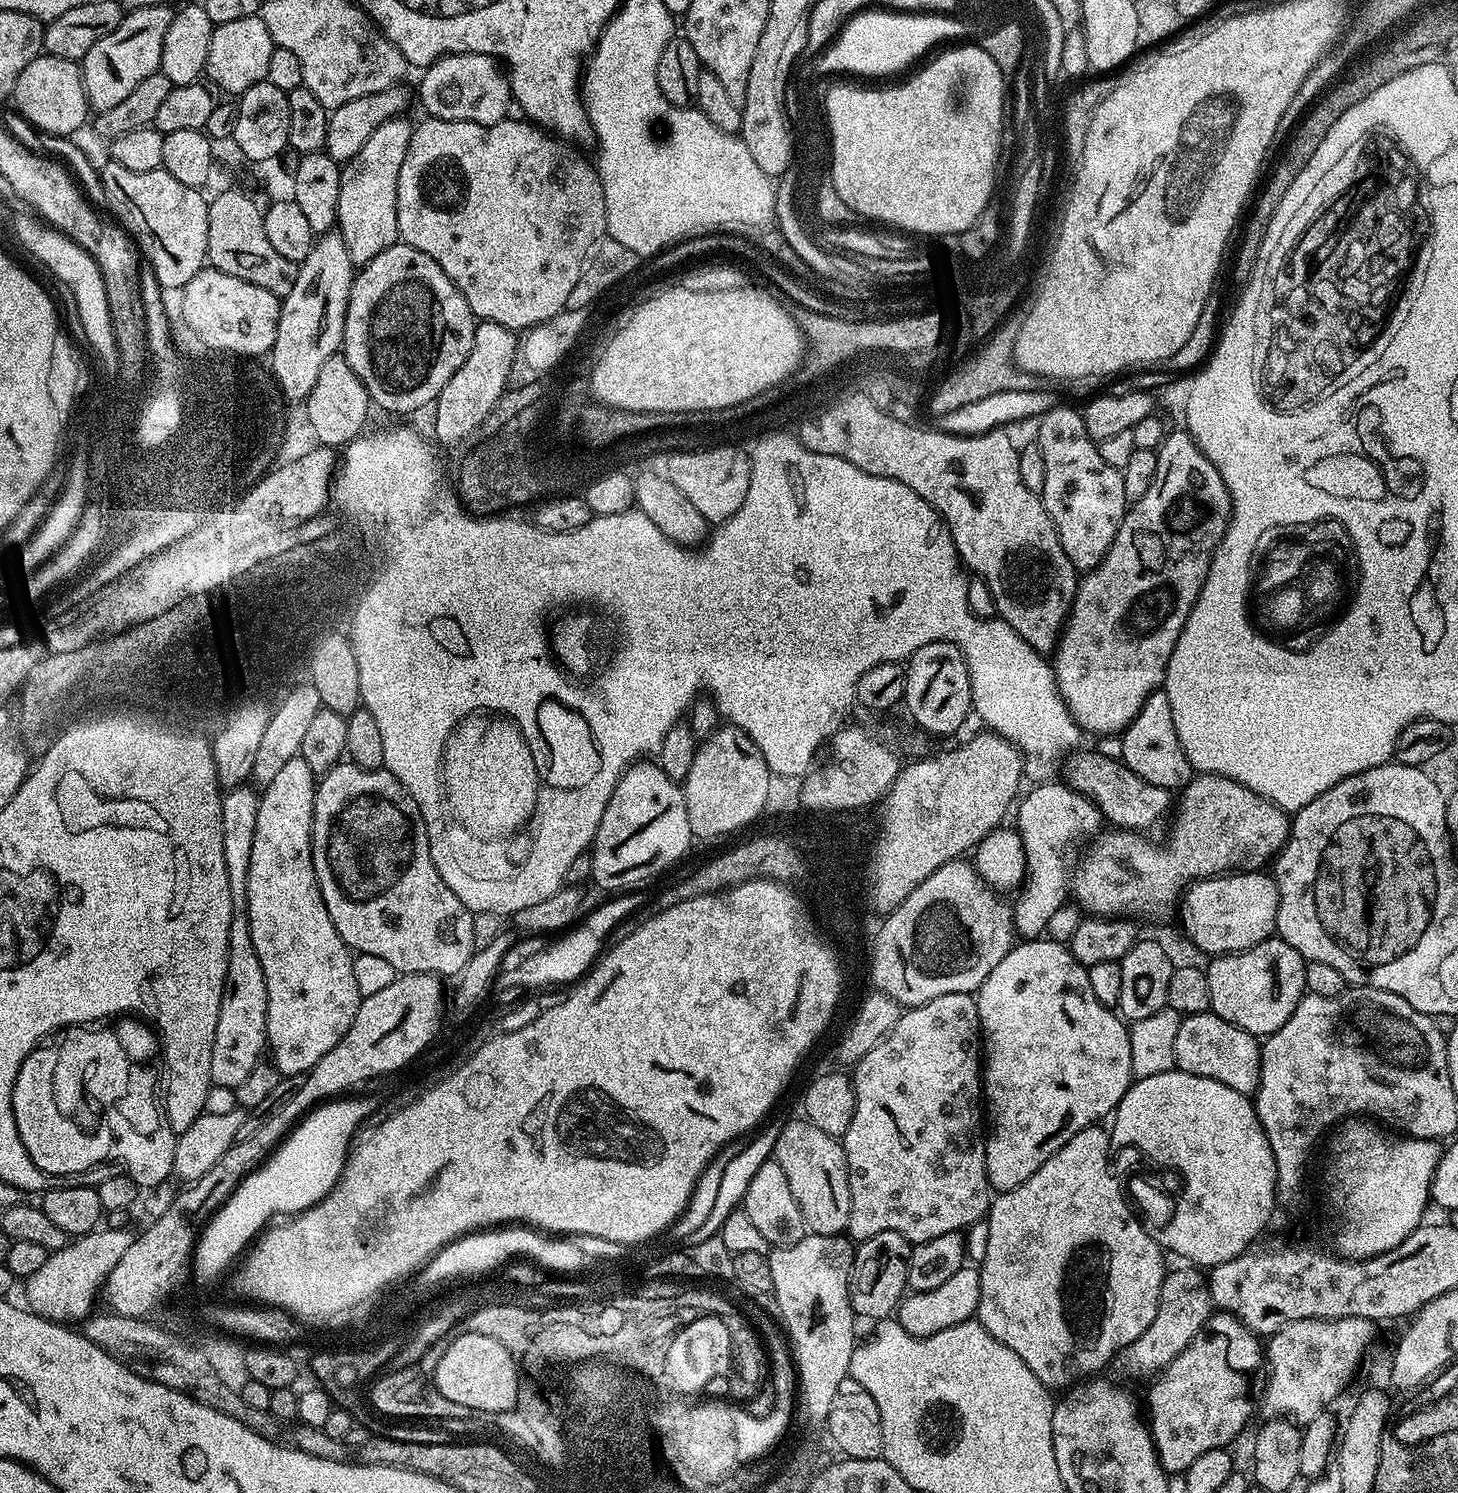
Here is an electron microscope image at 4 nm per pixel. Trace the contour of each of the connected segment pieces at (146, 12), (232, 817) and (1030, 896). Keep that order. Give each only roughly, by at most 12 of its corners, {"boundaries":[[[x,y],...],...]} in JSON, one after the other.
{"boundaries":[[[131,9],[82,61],[88,107],[110,110],[160,71],[173,13]],[[260,792],[222,795],[228,969],[212,1083],[236,1088],[266,1052],[266,978],[248,925]],[[1040,782],[1015,809],[1024,882],[1017,937],[1069,899],[1078,849],[1101,831],[1090,797]]]}

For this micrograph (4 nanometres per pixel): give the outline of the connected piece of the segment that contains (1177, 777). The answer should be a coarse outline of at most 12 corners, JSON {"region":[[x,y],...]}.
{"region":[[1163,690],[1124,729],[1119,755],[1146,782],[1182,790],[1194,769]]}

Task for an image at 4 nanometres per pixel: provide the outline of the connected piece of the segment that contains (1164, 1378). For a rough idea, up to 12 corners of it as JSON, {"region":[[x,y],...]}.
{"region":[[1213,1311],[1148,1392],[1160,1465],[1183,1474],[1254,1412],[1266,1356]]}

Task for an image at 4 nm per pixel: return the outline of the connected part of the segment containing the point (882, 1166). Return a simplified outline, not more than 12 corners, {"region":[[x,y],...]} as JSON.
{"region":[[975,995],[851,1069],[853,1241],[988,1215]]}

